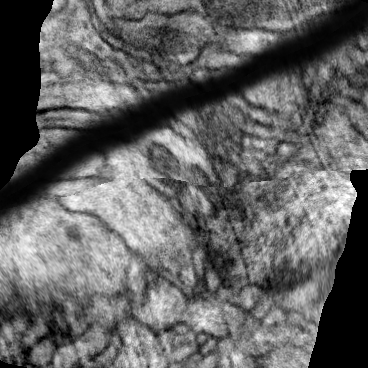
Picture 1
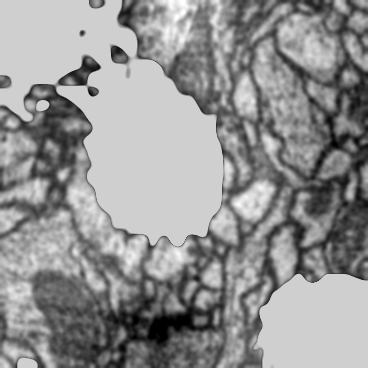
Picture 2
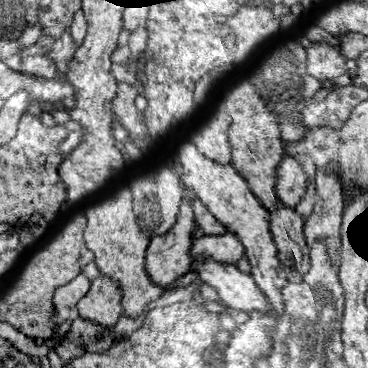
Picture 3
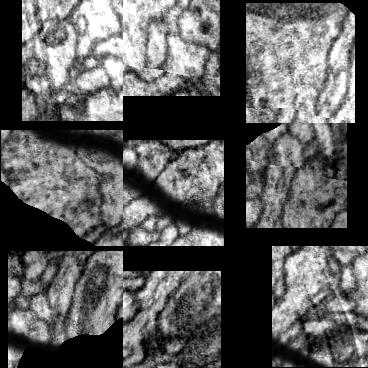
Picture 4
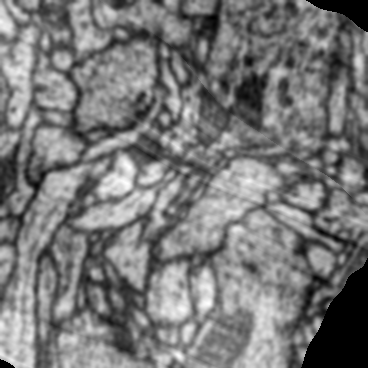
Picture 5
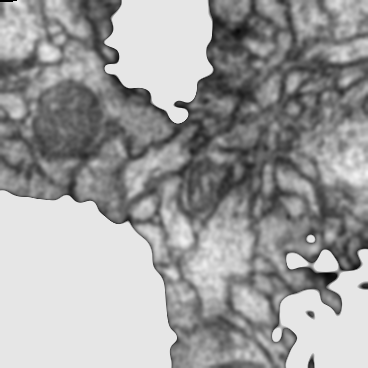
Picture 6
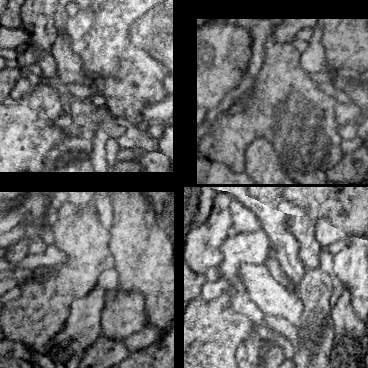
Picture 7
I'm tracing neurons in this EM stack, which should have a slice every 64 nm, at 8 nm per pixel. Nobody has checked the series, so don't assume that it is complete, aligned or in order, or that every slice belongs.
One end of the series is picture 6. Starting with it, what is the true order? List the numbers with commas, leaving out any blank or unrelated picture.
6, 7, 3, 4, 1, 5, 2

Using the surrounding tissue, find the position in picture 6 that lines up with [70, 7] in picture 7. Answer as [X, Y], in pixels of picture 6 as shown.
[273, 27]

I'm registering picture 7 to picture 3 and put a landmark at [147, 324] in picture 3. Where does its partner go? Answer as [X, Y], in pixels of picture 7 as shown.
[189, 320]

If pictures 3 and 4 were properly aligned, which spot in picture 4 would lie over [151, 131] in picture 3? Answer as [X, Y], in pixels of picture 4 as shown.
[326, 345]

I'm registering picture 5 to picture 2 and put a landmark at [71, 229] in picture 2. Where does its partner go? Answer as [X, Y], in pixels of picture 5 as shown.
[238, 222]

